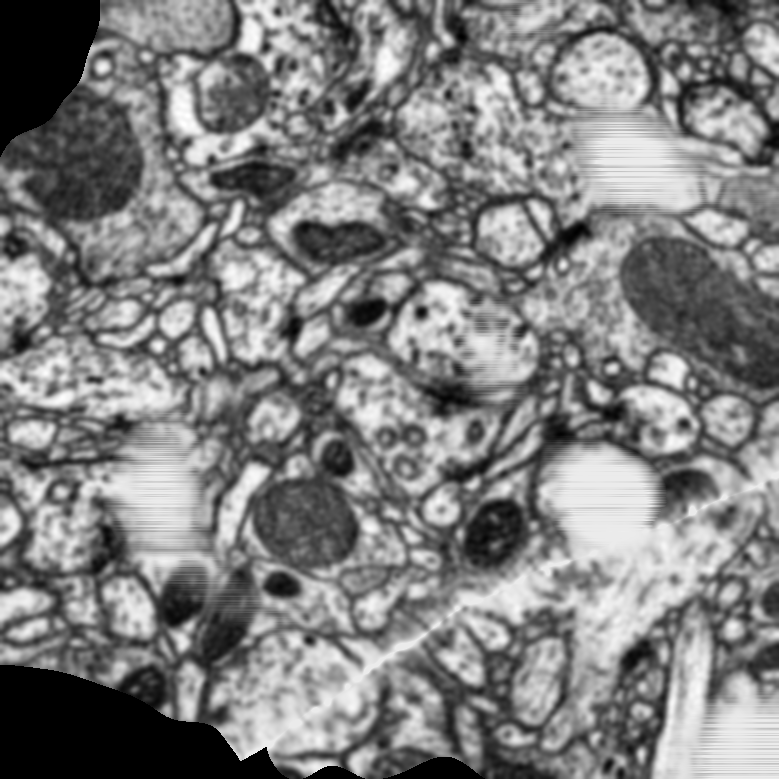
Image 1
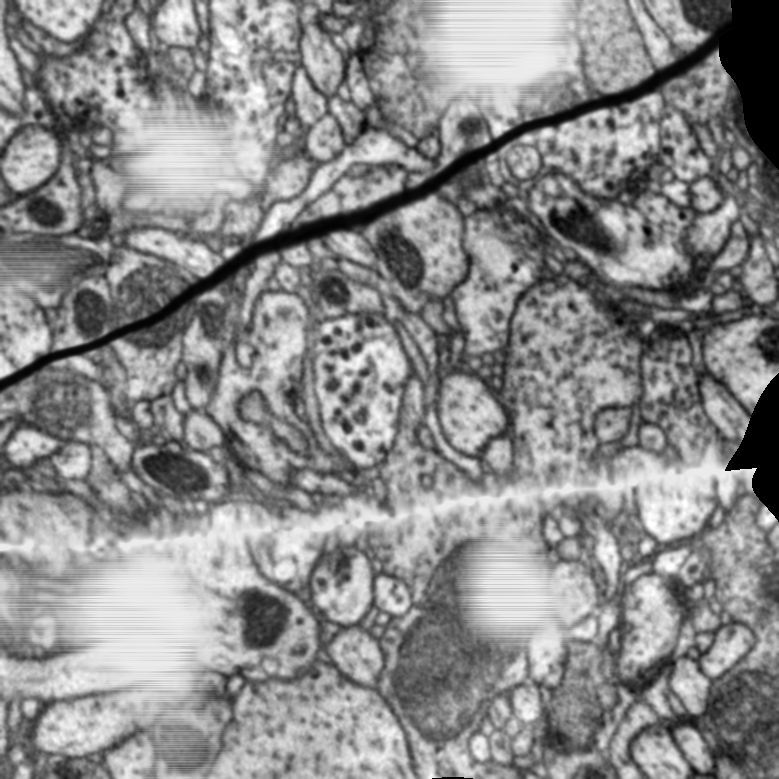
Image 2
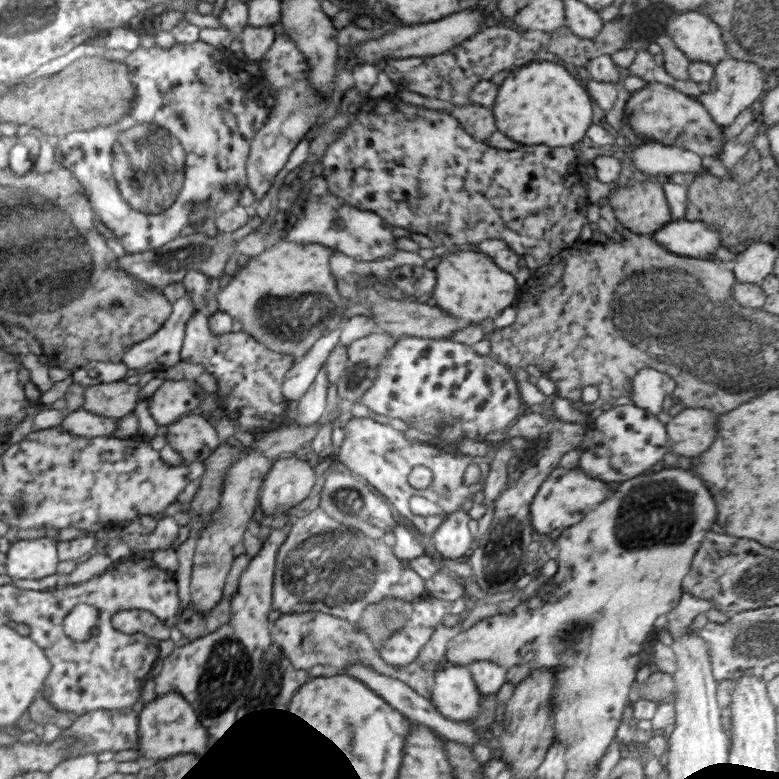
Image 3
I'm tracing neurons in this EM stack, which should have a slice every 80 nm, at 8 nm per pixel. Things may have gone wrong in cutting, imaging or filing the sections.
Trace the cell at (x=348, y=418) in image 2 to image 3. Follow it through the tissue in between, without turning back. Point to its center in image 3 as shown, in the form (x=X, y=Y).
(x=437, y=385)

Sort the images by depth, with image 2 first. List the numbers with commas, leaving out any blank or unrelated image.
2, 1, 3

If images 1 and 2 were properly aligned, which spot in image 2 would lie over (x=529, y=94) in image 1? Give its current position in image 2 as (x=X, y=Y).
(x=610, y=422)

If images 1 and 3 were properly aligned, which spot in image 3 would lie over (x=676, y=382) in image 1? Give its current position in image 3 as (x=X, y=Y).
(x=653, y=400)

